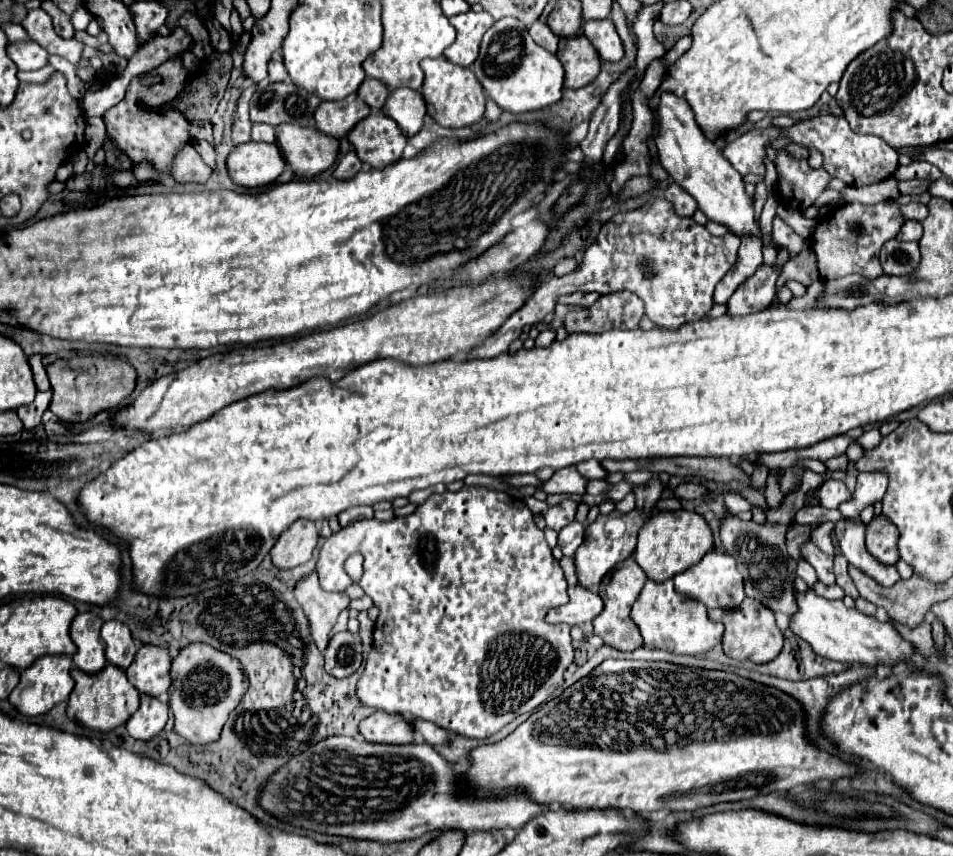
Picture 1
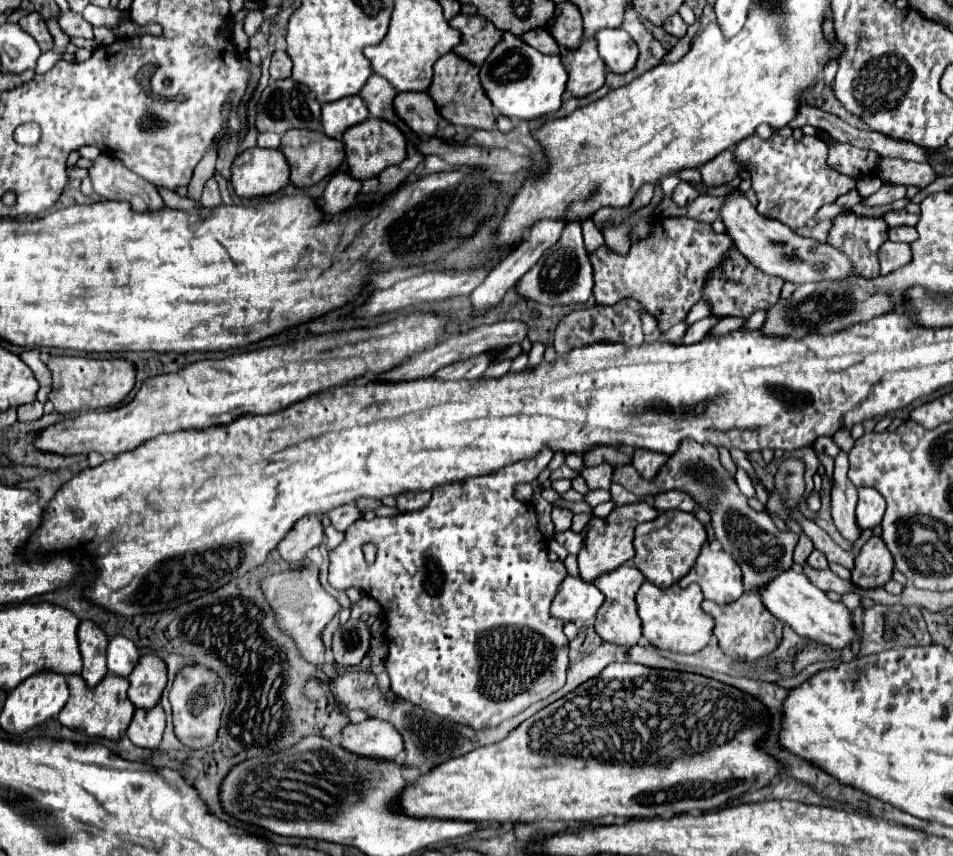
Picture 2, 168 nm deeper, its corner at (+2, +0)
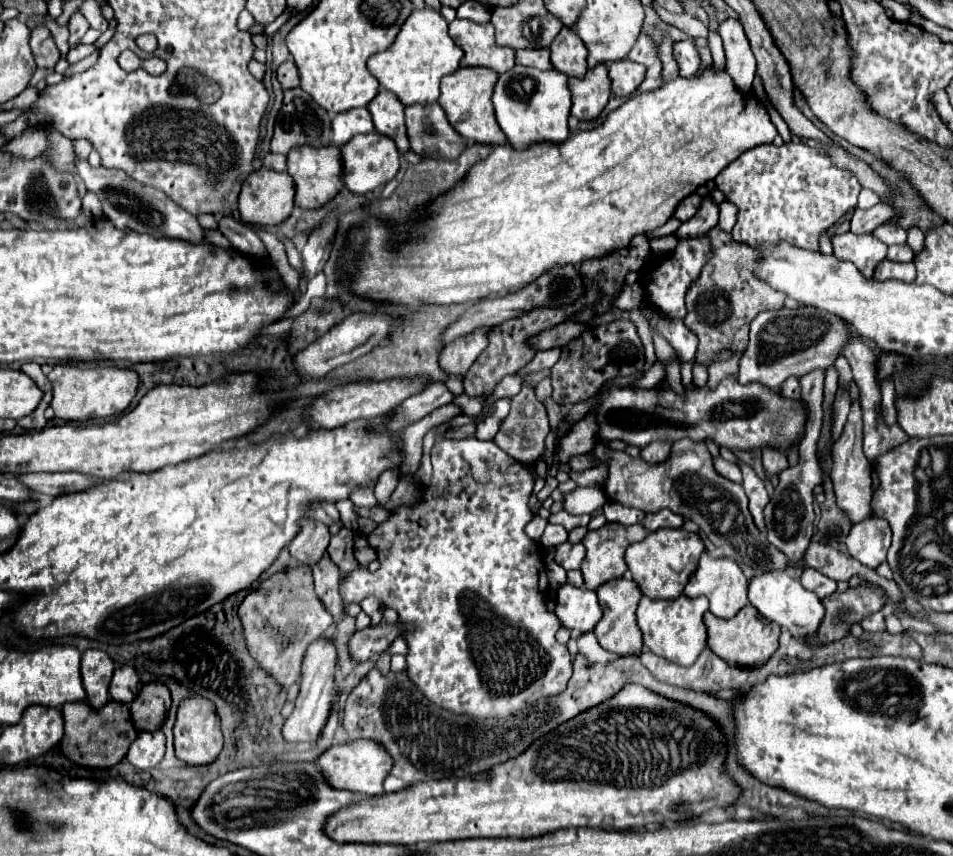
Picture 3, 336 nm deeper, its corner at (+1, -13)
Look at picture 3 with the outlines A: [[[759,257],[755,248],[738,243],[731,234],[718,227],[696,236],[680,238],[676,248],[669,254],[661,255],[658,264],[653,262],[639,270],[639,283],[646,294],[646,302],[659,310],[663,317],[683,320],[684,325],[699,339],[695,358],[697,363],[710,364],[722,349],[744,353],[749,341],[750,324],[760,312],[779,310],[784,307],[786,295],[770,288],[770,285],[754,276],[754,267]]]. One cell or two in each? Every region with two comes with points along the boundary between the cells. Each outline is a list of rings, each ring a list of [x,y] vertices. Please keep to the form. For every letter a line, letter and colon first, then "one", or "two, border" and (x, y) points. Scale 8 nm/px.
A: two, border (707, 232), (714, 254), (701, 268), (685, 293), (686, 315), (683, 320)

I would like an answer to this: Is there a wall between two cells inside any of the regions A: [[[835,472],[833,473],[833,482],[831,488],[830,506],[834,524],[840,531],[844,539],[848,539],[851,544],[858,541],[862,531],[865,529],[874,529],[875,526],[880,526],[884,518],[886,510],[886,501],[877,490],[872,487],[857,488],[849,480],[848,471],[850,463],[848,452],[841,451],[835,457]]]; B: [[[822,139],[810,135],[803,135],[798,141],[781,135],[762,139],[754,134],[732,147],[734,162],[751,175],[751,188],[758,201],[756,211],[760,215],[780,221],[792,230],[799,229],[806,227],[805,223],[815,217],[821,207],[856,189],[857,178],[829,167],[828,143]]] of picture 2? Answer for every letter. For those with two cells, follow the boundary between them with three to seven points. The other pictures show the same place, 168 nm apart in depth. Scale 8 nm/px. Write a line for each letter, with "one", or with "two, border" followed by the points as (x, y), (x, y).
A: two, border (858, 488), (855, 519), (856, 524), (862, 530)
B: one

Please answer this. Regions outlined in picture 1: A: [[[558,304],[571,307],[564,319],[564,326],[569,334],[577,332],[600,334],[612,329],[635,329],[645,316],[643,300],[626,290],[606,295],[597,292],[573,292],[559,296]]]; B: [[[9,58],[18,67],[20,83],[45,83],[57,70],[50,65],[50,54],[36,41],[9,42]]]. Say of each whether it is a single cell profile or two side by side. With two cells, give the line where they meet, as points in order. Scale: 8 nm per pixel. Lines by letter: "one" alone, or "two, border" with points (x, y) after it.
A: two, border (600, 295), (589, 306), (571, 308)
B: two, border (49, 64), (36, 70), (18, 70)

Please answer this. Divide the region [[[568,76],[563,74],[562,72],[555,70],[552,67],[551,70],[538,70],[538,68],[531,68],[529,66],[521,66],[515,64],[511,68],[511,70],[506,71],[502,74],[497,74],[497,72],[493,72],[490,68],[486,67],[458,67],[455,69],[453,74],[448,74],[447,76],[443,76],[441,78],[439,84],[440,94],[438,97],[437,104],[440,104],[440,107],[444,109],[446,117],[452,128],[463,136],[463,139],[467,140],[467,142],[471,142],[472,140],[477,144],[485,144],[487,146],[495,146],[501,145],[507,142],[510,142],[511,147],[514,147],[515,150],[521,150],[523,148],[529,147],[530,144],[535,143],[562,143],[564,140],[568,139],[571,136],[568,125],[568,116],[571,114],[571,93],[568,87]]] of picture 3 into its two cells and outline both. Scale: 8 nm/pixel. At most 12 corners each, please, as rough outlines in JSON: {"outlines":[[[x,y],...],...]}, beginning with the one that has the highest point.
{"outlines":[[[518,64],[491,100],[511,147],[571,136],[568,78]],[[458,67],[437,104],[467,142],[507,141],[491,100],[498,76]]]}

